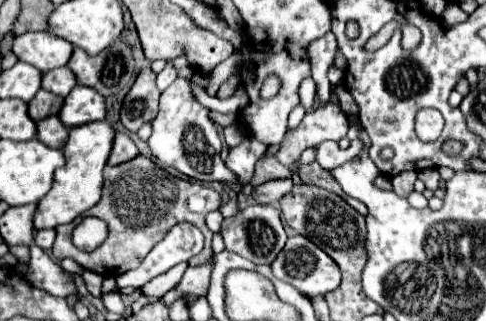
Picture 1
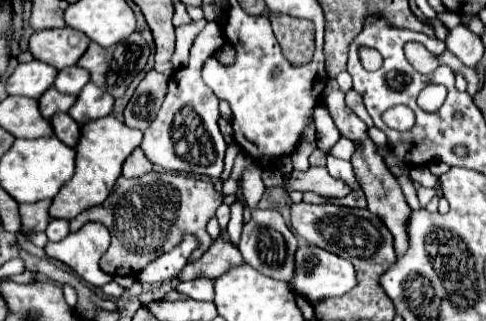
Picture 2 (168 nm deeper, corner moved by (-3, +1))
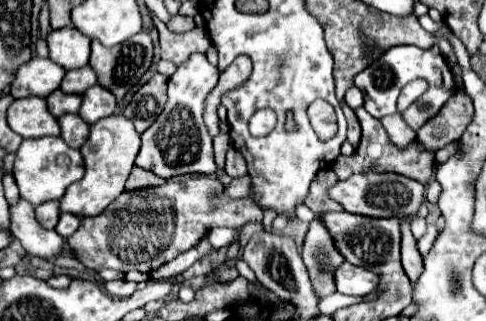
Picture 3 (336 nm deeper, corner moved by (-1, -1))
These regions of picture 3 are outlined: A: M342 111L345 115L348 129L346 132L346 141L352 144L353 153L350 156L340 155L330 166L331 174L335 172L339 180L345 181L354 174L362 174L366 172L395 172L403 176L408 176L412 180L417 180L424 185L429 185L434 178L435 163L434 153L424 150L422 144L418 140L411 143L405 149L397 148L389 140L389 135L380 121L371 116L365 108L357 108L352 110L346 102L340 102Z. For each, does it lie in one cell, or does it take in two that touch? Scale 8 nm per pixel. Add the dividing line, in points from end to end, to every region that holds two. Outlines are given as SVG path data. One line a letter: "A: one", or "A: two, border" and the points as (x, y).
A: two, border (354, 110), (361, 130), (361, 136), (358, 145), (353, 150)

